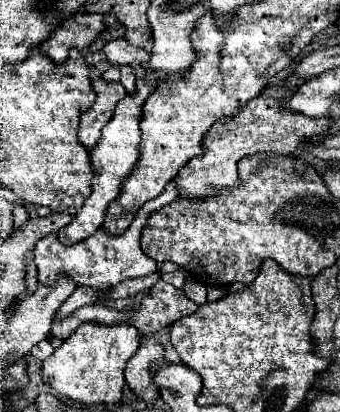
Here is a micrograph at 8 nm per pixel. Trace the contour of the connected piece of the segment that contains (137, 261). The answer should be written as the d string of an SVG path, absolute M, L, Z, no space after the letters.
M169 182L165 186L165 190L157 198L153 198L145 206L141 206L141 210L137 212L135 220L119 236L111 236L109 232L99 228L87 240L83 240L83 242L79 242L75 246L63 246L55 238L55 234L49 234L45 240L39 240L37 246L35 246L35 266L37 266L37 272L39 272L39 280L45 282L45 284L51 284L57 278L57 274L67 274L79 286L93 286L97 292L103 294L111 286L115 286L115 284L119 284L123 280L141 278L145 274L157 272L157 264L141 250L139 238L141 238L141 230L147 224L147 220L153 214L153 210L159 210L159 208L167 206L173 200L177 200L177 186L173 182Z

